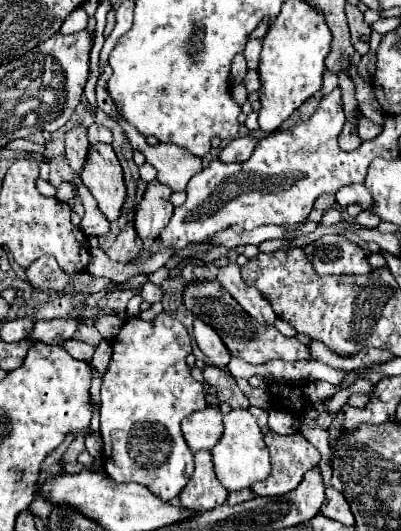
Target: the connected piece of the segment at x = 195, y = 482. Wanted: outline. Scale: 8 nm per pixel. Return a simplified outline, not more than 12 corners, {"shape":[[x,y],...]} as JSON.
{"shape":[[208,450],[196,452],[180,504],[196,512],[226,502]]}

